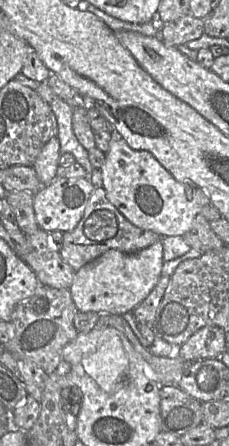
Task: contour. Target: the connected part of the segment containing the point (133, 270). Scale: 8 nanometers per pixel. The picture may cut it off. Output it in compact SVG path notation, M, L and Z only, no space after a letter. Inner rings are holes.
M161 241L135 253L109 249L75 272L69 288L72 299L80 312L108 312L115 315L133 312L158 283L163 263Z

